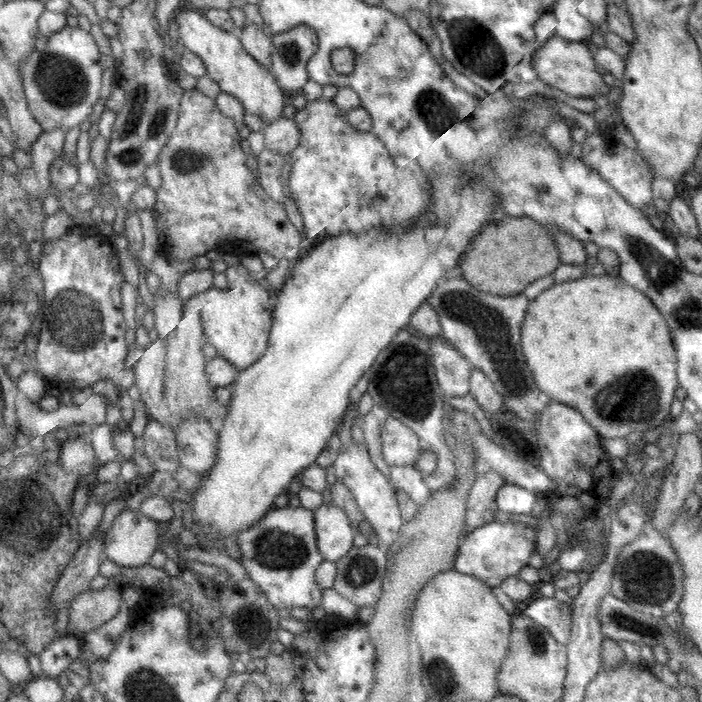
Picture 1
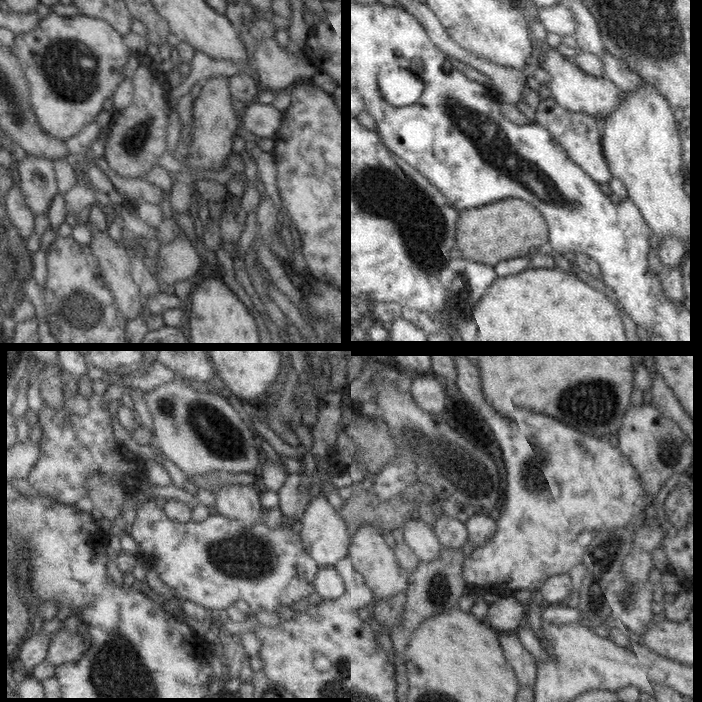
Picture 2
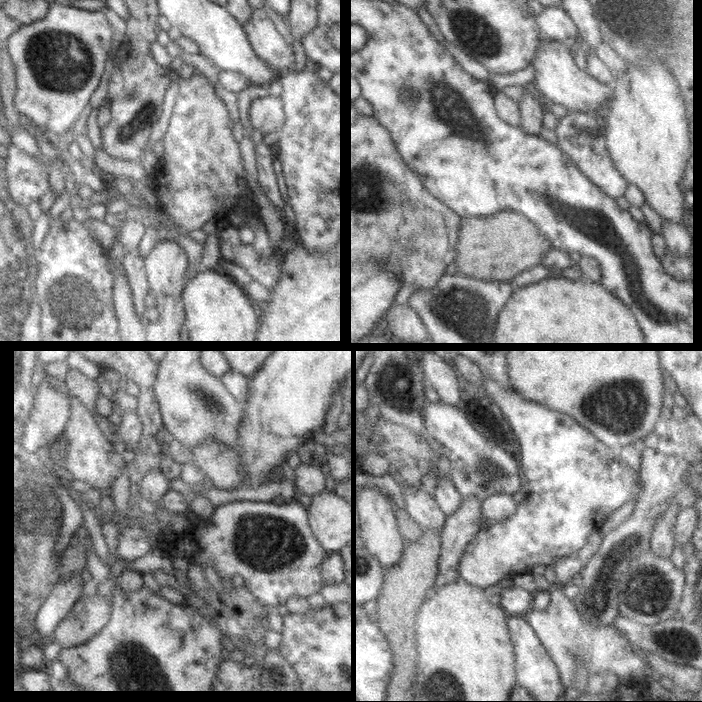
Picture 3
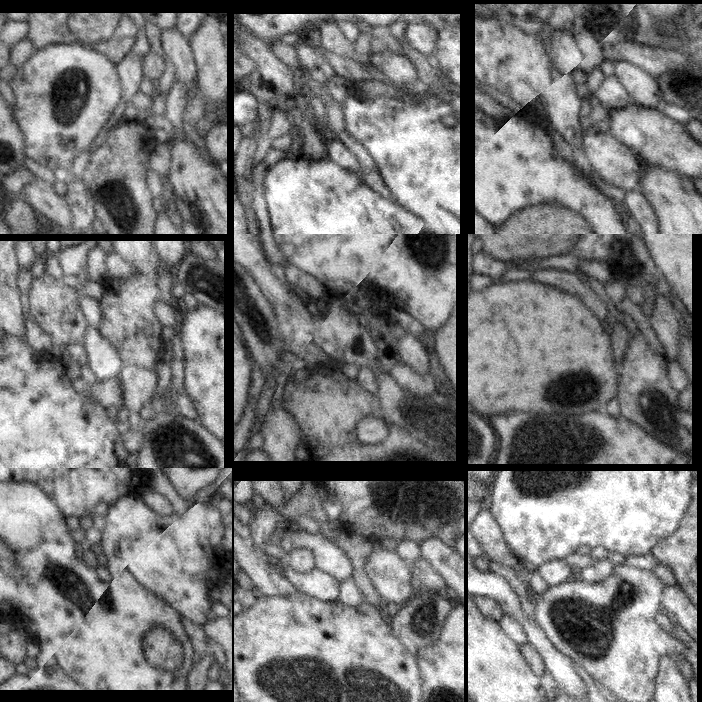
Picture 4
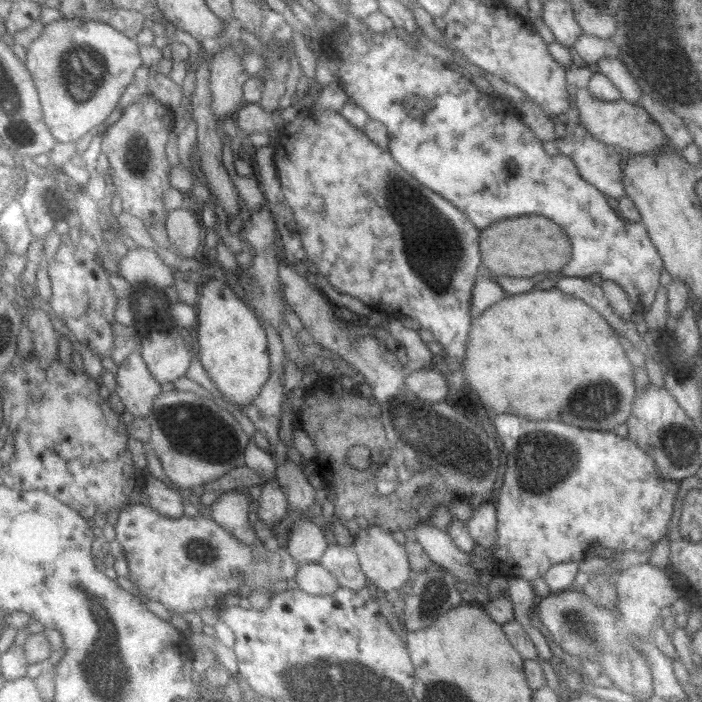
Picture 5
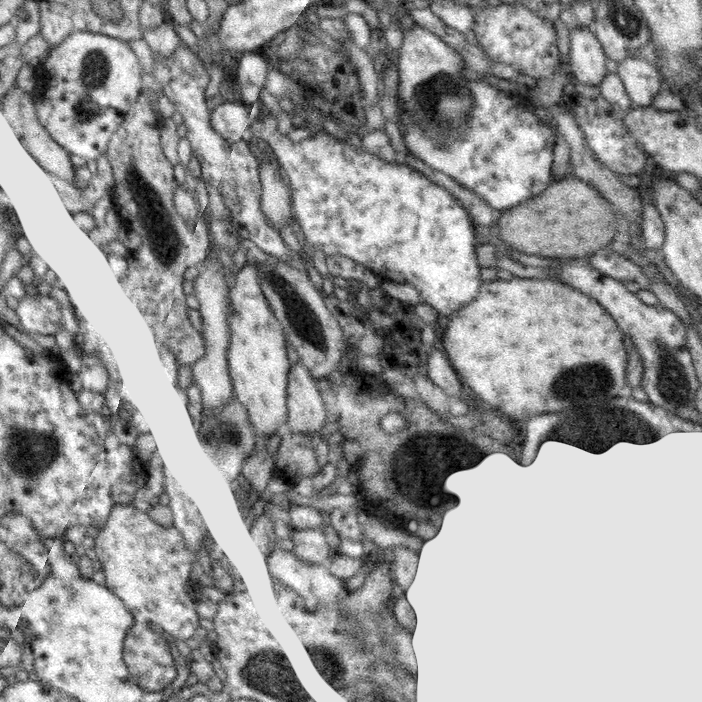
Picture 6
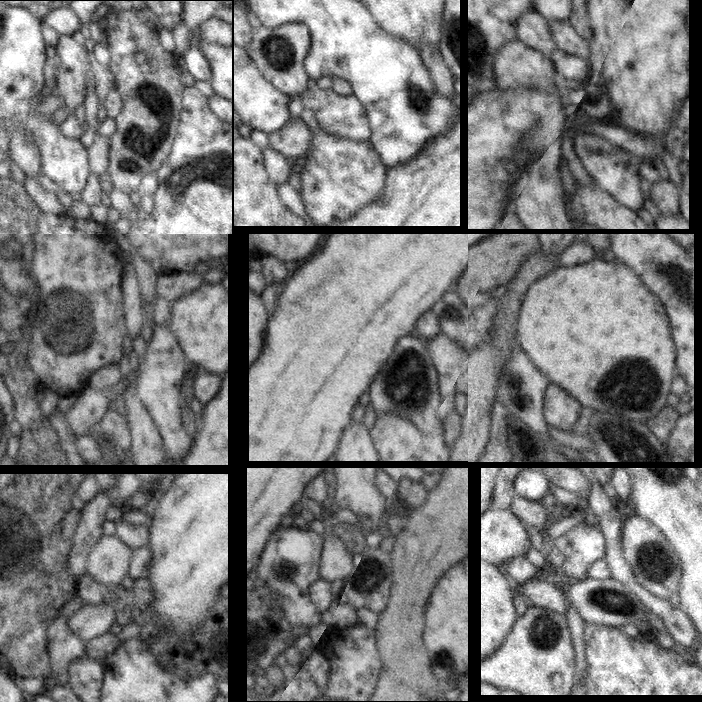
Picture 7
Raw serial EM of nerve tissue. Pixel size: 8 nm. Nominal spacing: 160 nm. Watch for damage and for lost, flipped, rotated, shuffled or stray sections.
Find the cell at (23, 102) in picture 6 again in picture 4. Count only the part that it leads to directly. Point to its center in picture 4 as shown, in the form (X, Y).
(38, 193)

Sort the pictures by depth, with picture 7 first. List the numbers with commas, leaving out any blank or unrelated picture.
7, 1, 3, 2, 5, 4, 6

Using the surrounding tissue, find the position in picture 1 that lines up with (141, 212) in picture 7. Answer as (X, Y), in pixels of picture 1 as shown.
(141, 208)

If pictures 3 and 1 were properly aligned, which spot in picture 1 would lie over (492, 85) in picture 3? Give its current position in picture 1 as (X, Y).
(509, 87)

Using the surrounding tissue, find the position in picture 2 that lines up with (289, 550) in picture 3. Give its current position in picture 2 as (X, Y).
(287, 565)

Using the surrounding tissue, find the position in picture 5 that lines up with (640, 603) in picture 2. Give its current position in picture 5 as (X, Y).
(653, 606)

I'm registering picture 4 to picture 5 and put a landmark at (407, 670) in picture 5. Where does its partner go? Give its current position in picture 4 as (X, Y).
(409, 674)

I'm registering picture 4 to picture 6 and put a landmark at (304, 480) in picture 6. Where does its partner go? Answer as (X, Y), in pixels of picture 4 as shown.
(285, 503)

